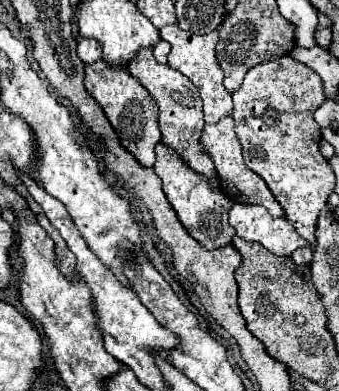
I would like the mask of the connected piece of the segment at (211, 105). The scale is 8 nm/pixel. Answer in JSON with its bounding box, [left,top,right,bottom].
[160,26,232,124]

